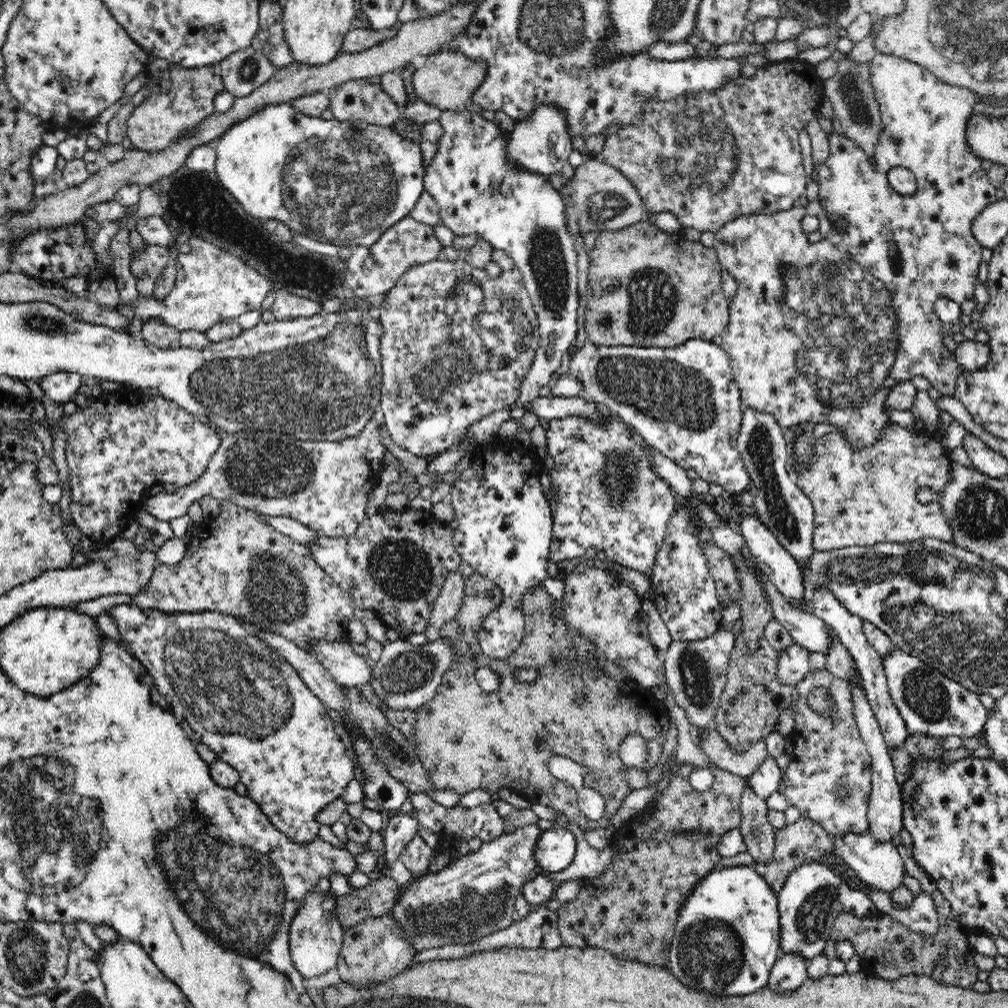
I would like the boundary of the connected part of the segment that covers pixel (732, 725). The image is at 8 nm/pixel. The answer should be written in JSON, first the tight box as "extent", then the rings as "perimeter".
{"extent":[715,632,798,752],"perimeter":[[[740,632],[735,636],[727,682],[715,716],[716,730],[732,752],[746,752],[752,744],[763,741],[775,731],[780,712],[786,708],[793,711],[798,702],[796,685],[786,685],[776,675],[778,654],[779,651],[768,645],[764,636],[754,646],[745,646]]]}

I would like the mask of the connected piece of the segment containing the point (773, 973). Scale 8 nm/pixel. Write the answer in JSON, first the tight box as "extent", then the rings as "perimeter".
{"extent":[768,952,809,992],"perimeter":[[[793,952],[781,953],[770,969],[768,988],[774,988],[776,992],[794,992],[794,988],[802,986],[809,978],[805,966],[805,956]]]}

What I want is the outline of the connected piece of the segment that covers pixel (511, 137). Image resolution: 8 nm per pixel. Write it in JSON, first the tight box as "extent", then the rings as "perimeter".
{"extent":[506,104,572,177],"perimeter":[[[542,104],[532,110],[526,120],[516,120],[514,129],[506,135],[506,159],[514,163],[520,171],[530,171],[544,177],[562,172],[564,162],[572,152],[572,141],[569,136],[568,120],[565,112],[554,104]]]}

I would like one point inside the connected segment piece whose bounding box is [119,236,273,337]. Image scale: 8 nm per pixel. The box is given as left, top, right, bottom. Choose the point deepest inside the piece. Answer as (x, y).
(212, 286)

